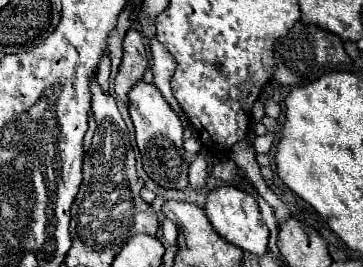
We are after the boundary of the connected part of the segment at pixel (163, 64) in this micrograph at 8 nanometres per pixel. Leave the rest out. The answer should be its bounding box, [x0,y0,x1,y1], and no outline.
[150,35,184,115]

